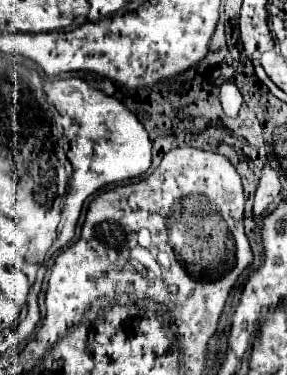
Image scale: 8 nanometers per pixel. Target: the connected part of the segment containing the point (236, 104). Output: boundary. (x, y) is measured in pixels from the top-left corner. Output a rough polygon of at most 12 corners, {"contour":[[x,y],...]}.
{"contour":[[223,83],[219,101],[229,117],[235,117],[243,97],[233,83]]}

